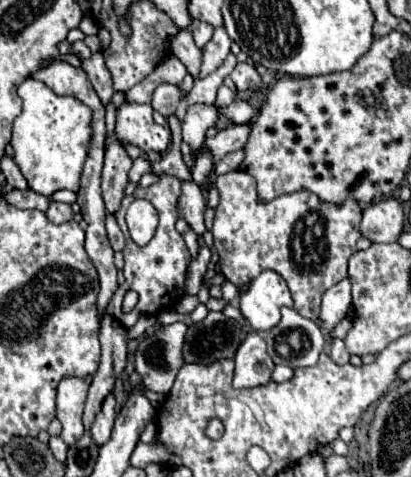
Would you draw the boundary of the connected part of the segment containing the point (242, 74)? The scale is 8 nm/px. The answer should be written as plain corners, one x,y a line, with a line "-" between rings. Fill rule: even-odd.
237,64
233,74
231,74
233,82
237,84
237,90
247,90
247,88
253,88
257,82
259,82
259,74
253,66
249,64

